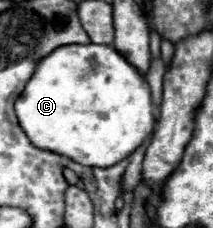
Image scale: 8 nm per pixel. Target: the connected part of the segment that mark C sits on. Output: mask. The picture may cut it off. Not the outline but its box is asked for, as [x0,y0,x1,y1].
[16,45,154,167]

